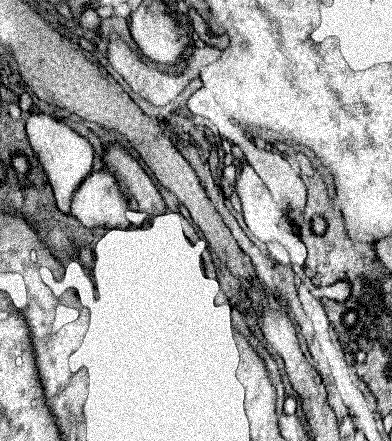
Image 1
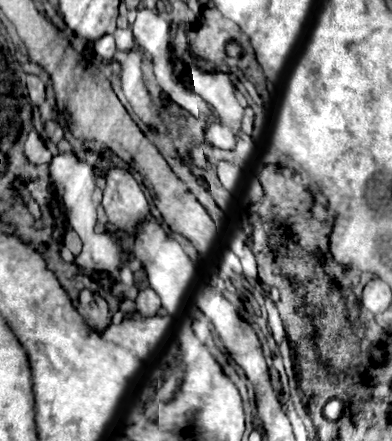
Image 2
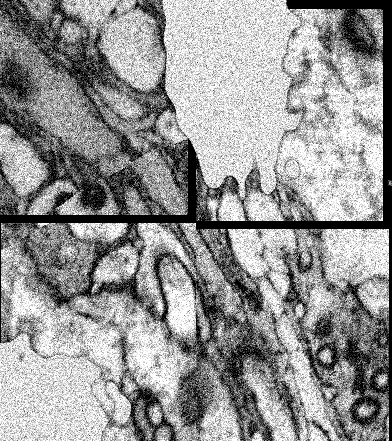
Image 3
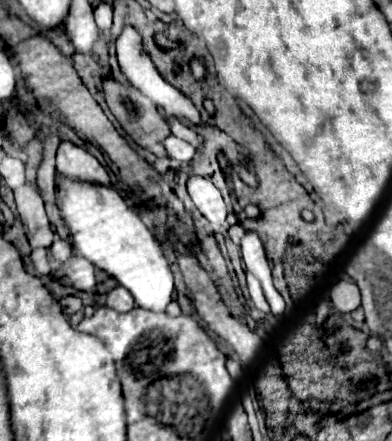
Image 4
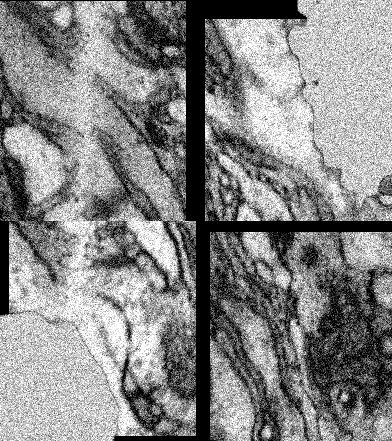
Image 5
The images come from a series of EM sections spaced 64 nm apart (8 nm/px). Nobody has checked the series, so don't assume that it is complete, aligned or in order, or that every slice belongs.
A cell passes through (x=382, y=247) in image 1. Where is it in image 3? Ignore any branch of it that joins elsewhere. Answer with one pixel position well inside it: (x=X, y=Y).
(x=378, y=298)

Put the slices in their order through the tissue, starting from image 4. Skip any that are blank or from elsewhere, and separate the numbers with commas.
4, 2, 5, 1, 3

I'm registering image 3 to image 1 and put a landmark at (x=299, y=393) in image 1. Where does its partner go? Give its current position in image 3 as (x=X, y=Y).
(x=269, y=424)

